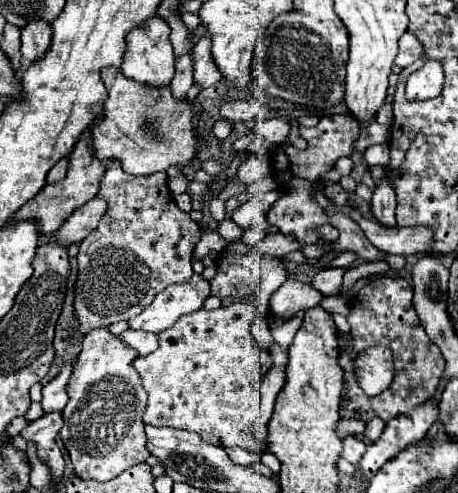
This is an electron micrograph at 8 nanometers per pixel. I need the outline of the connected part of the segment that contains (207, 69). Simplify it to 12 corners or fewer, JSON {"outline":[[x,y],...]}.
{"outline":[[211,38],[193,48],[195,82],[203,88],[223,80],[211,56]]}

